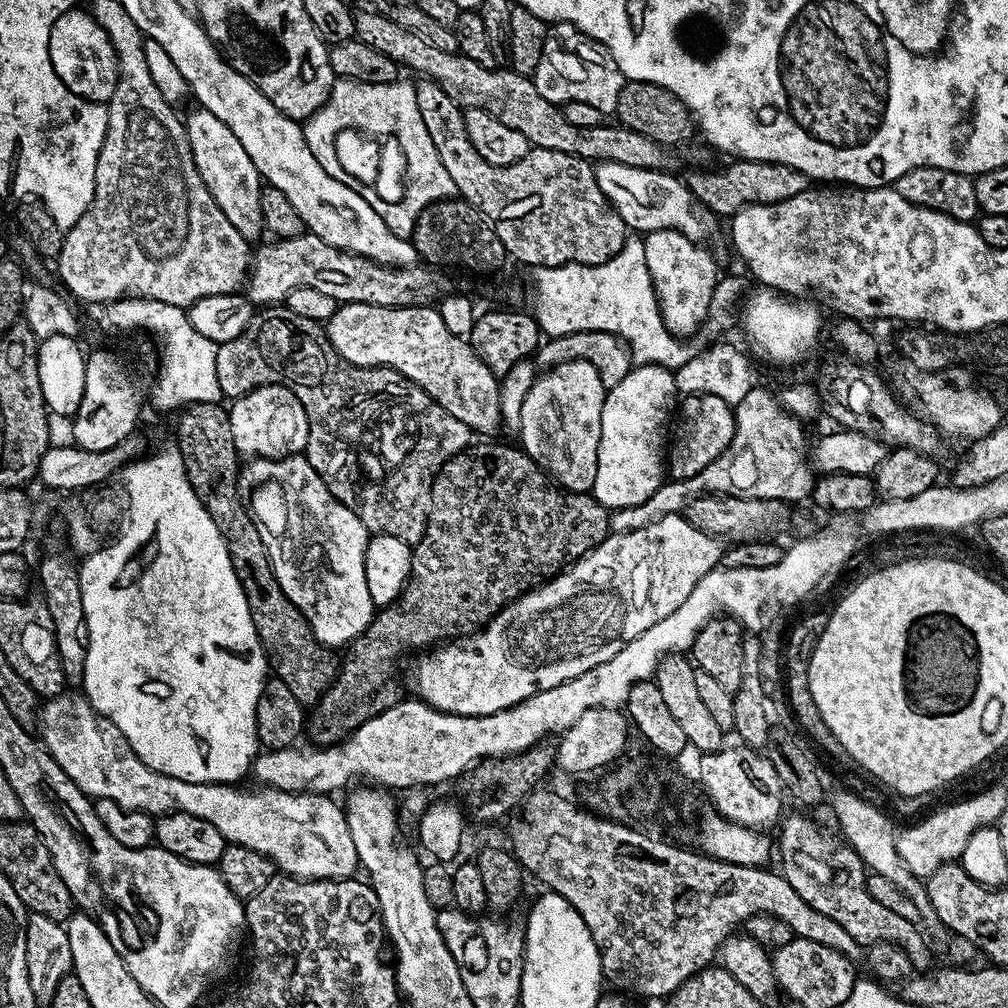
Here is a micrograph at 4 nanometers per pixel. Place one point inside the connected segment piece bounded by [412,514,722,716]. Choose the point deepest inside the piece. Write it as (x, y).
(583, 616)

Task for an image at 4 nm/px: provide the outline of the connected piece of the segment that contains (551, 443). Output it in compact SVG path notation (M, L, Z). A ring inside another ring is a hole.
M589 361L560 363L541 373L532 384L522 404L520 415L520 446L540 468L552 476L561 487L571 492L591 491L597 473L598 442L601 441L602 406L607 396L597 368Z

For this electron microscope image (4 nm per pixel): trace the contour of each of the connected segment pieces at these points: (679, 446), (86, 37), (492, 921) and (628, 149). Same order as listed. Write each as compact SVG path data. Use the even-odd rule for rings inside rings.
M687 393L679 403L676 414L678 428L668 450L668 474L673 480L697 476L730 446L736 433L736 414L733 405L714 395Z
M73 6L62 13L58 22L50 30L50 62L62 78L62 82L83 100L107 102L112 99L116 83L120 77L120 63L116 51L102 26L92 16L91 11L79 12Z
M457 907L439 909L435 913L435 931L442 934L447 950L458 964L464 986L470 986L472 994L488 996L498 994L502 1006L519 1004L522 970L524 969L525 929L508 920L499 920L489 914L462 912ZM492 984L498 984L494 990Z
M357 11L356 36L366 42L366 46L382 50L386 58L394 58L396 64L405 69L413 68L414 71L421 72L421 77L441 84L446 94L450 94L450 98L454 98L454 102L461 108L477 108L486 110L486 114L494 114L498 122L526 134L526 138L537 148L558 150L562 154L580 156L589 162L614 160L628 166L657 170L671 169L671 164L676 160L675 154L672 153L675 151L669 145L660 144L654 138L648 138L646 134L638 134L615 123L574 126L574 122L567 120L557 105L551 104L546 98L542 98L542 94L538 94L535 79L518 74L508 66L487 68L474 62L474 58L461 56L459 52L438 50L438 46L434 46L426 37L419 36L410 28L404 28L391 15L379 16L376 12Z

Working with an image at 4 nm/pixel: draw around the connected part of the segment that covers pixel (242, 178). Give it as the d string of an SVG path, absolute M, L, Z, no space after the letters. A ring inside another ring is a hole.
M197 107L195 111L186 116L188 141L194 166L202 182L206 182L214 202L218 202L222 214L230 218L234 230L238 230L238 234L242 234L250 242L259 241L260 232L262 233L264 228L260 201L262 191L260 171L254 166L254 162L250 162L250 154L246 154L242 142L234 138L234 130L230 130L226 122L218 122L214 114L210 114L202 107Z

